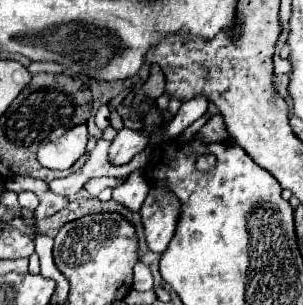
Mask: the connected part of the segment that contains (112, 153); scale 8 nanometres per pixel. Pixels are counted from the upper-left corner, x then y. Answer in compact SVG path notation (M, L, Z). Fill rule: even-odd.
M121 129L117 137L113 139L109 147L109 163L113 165L125 165L129 163L137 153L141 153L147 145L147 131L131 131L131 129Z

